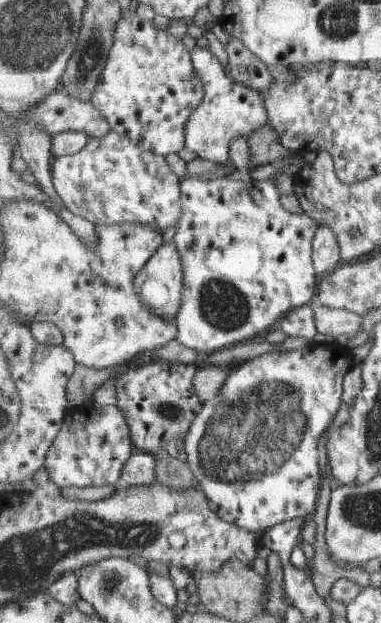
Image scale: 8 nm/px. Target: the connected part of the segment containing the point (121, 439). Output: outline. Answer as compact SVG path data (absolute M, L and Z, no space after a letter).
M92 402L71 407L63 429L52 443L45 468L61 487L102 487L121 484L124 468L132 458L131 429L126 413L116 405L98 407Z

